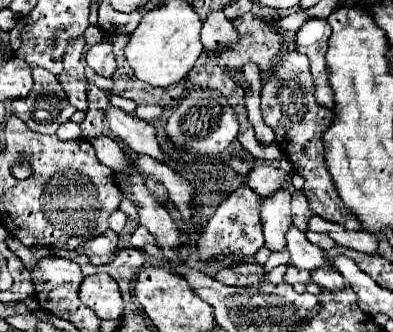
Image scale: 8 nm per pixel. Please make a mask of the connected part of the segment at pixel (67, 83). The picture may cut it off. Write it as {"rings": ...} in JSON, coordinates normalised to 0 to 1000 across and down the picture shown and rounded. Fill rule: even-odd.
{"rings":[[[198,111],[163,160],[163,214],[148,226],[158,268],[173,286],[173,304],[204,328],[204,334],[224,334],[224,292],[219,292],[219,262],[224,244],[214,232],[214,196],[204,184],[209,172],[209,142],[214,142],[214,111]]]}

